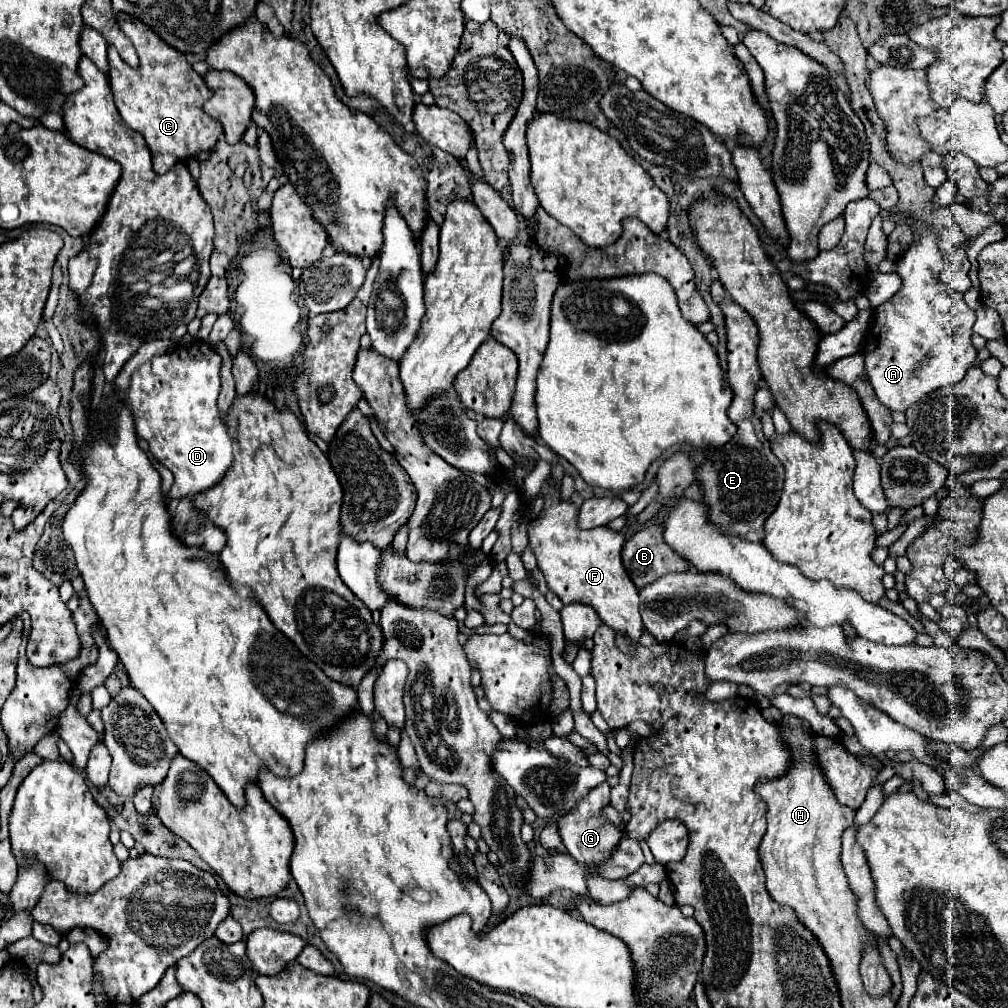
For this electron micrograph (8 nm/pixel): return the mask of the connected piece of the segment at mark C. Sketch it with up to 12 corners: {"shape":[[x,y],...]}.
{"shape":[[116,15],[140,65],[108,47],[124,123],[162,175],[212,151],[222,125],[180,51]]}

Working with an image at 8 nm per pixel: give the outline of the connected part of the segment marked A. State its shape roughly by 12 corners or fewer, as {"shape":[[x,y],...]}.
{"shape":[[930,229],[862,347],[890,411],[976,363],[976,315]]}

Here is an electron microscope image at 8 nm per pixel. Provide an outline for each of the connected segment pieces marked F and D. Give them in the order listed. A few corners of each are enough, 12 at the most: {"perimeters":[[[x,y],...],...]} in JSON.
{"perimeters":[[[560,485],[528,525],[564,605],[592,605],[630,653],[644,627],[624,535],[582,531]],[[194,341],[134,371],[124,403],[174,473],[168,499],[232,465],[222,359]]]}

